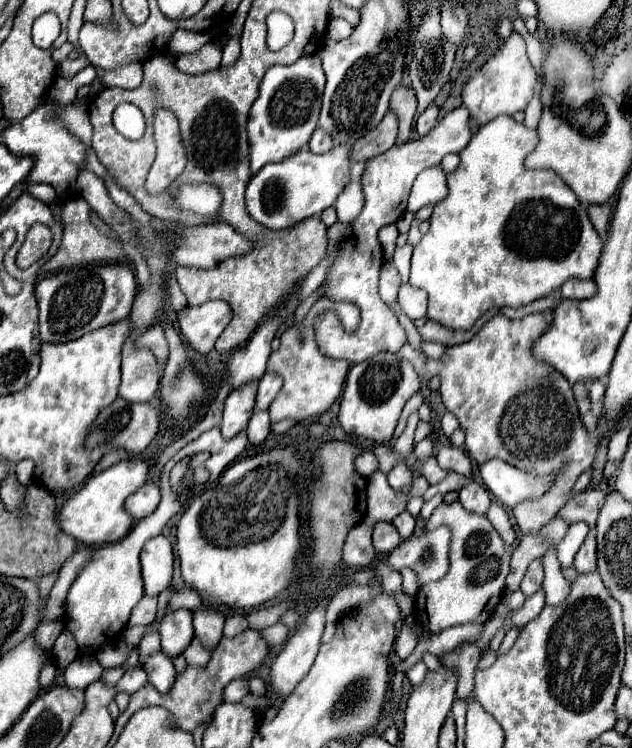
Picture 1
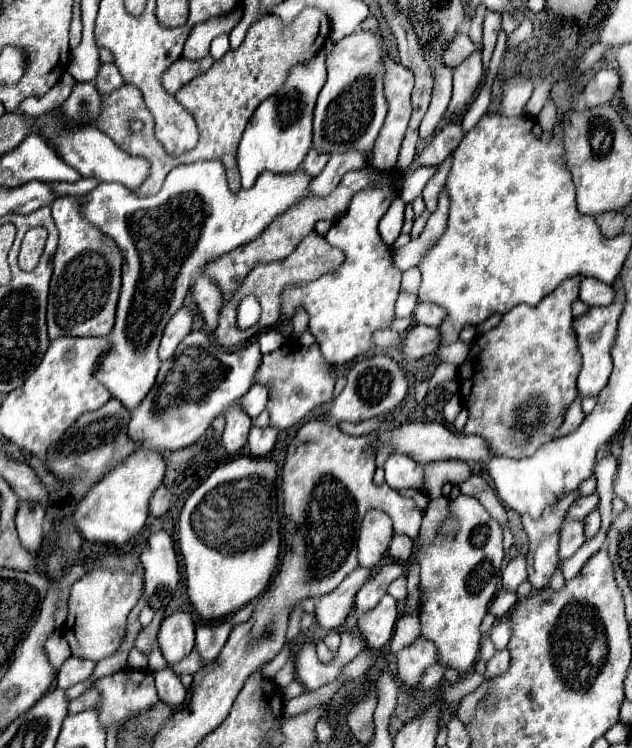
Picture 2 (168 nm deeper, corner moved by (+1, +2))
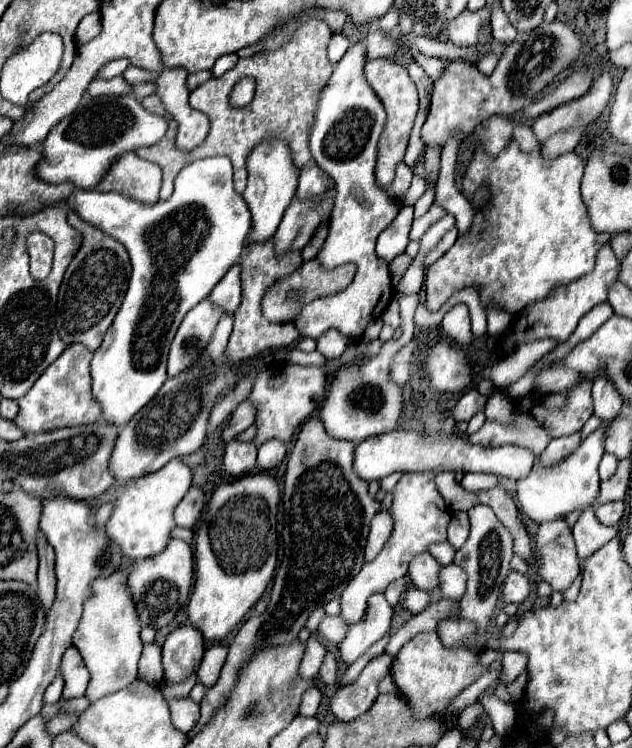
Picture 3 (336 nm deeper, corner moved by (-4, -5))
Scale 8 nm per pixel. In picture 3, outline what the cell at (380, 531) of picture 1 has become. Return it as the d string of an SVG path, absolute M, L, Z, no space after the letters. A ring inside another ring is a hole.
M424 552L412 558L408 568L408 578L416 588L432 590L438 586L438 570L440 570L440 564L428 552Z

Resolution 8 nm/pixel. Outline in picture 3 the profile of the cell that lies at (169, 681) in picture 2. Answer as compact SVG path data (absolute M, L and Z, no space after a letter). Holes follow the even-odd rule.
M174 698L168 702L168 706L172 714L172 724L182 732L190 732L192 726L198 722L200 706L192 698Z

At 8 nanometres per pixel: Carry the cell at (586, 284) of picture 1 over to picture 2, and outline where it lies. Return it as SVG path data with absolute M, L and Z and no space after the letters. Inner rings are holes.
M585 277L581 281L579 295L581 295L581 301L585 301L591 307L595 307L595 305L605 307L615 301L615 289L595 277Z

